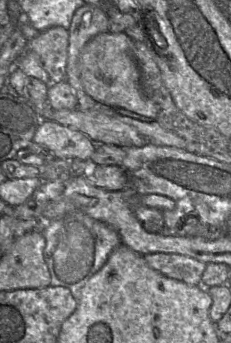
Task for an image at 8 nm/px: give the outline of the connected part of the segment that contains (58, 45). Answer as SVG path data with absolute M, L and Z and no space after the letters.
M61 26L40 32L27 42L26 50L35 52L48 73L51 83L66 80L69 31Z

